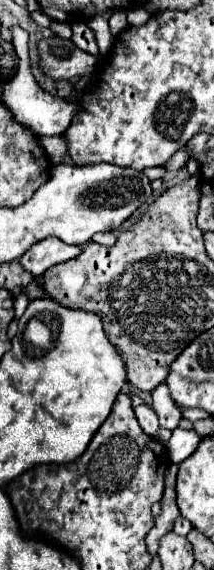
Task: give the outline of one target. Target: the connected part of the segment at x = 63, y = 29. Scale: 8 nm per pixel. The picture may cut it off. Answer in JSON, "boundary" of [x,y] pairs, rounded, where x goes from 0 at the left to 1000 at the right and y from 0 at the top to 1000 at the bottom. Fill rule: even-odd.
{"boundary":[[[238,37],[229,49],[271,63],[294,68],[327,68],[336,63],[336,51],[322,40],[290,37]]]}

